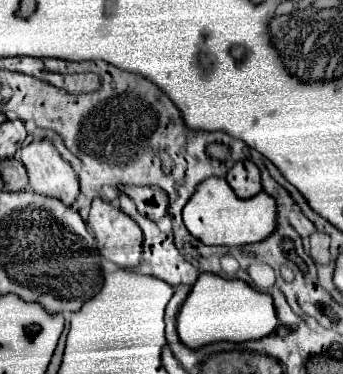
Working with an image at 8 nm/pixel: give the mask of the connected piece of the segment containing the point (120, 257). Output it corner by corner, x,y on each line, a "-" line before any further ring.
94,199
88,225
102,257
122,269
138,267
142,253
142,231
138,231
134,219
104,199

